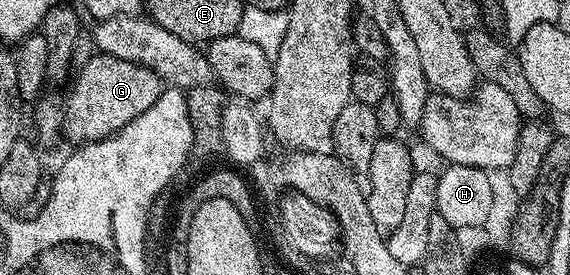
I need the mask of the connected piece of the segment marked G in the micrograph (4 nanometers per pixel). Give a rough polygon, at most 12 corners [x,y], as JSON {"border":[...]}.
{"border":[[96,53],[81,65],[62,131],[117,135],[158,101],[160,78]]}

